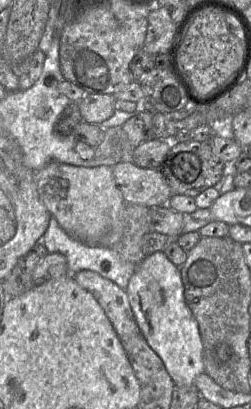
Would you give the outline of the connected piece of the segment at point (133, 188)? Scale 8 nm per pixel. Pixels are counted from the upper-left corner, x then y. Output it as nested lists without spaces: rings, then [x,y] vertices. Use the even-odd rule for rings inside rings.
[[[118,162],[112,166],[112,172],[126,202],[150,208],[166,204],[171,197],[171,189],[160,170]]]

